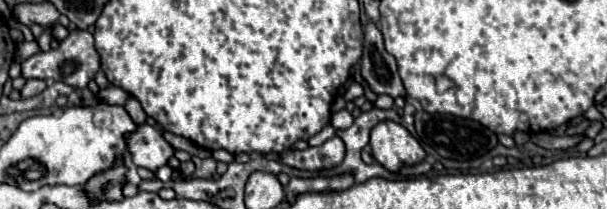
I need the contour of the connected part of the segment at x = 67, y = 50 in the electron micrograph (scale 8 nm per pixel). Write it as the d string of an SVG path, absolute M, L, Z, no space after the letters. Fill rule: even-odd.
M83 29L69 31L69 35L61 41L57 49L39 51L21 63L21 75L25 79L53 79L53 81L63 81L71 87L81 87L81 89L87 87L87 83L93 79L93 75L99 69L101 69L101 61L93 45L93 35Z

